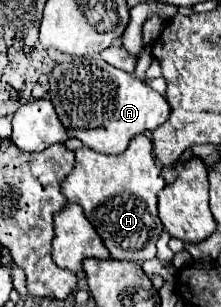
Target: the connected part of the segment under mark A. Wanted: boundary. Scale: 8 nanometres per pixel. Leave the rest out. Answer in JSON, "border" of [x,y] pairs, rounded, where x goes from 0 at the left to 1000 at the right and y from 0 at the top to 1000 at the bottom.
{"border":[[[335,189],[253,215],[226,241],[226,326],[317,443],[462,502],[552,502],[597,443],[706,423],[760,391],[769,345],[606,241],[480,208],[462,189]]]}

